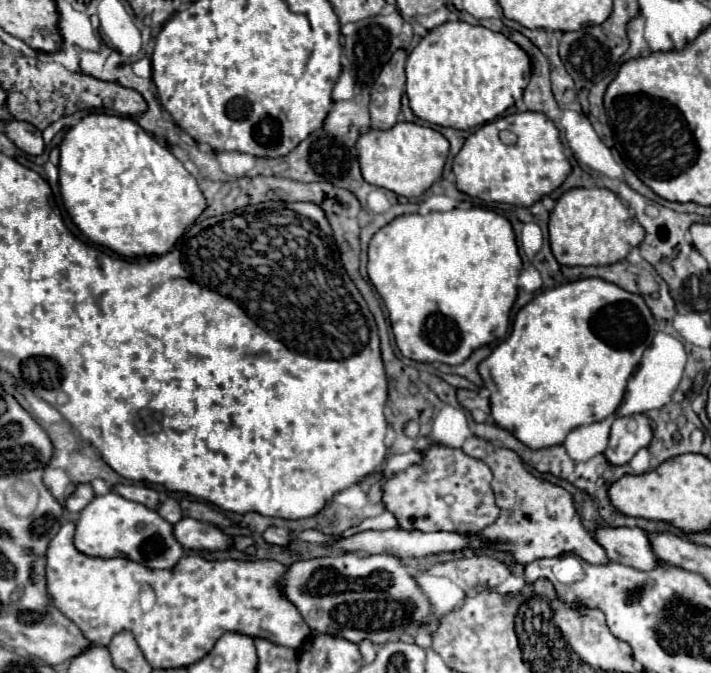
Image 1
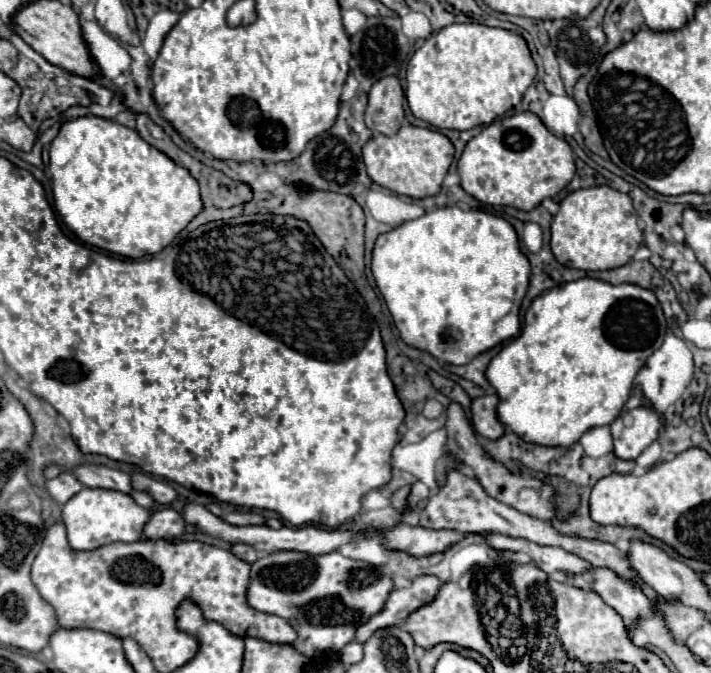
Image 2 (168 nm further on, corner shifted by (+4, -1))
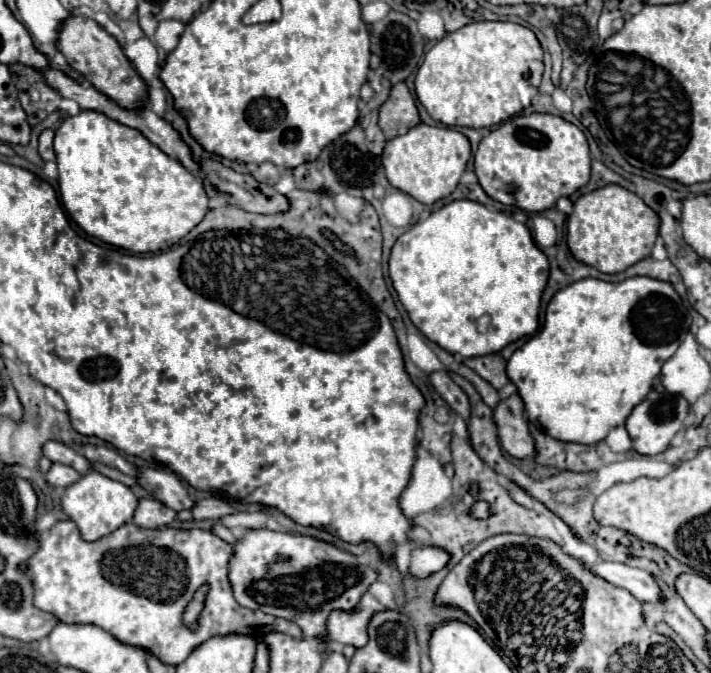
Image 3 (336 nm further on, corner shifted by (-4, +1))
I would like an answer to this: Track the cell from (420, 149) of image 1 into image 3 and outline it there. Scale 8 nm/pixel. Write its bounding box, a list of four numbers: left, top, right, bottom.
[381,123,471,205]

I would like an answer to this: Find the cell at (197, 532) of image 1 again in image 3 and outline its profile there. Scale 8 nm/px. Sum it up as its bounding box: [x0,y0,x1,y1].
[133,499,175,529]

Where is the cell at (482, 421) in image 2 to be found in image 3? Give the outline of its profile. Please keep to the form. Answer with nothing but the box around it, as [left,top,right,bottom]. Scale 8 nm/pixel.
[493,395,535,459]

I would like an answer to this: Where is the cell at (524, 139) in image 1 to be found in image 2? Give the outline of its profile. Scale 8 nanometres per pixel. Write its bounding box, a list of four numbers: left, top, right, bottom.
[457,111,575,211]

